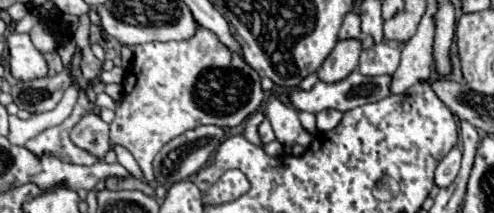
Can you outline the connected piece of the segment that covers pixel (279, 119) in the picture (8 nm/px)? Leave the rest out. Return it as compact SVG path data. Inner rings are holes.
M274 95L266 101L264 115L272 123L276 139L282 145L286 145L286 147L292 147L296 143L300 143L302 147L310 145L312 137L310 137L310 133L306 133L302 129L300 121L298 121L298 111L290 105L284 105L278 95Z

